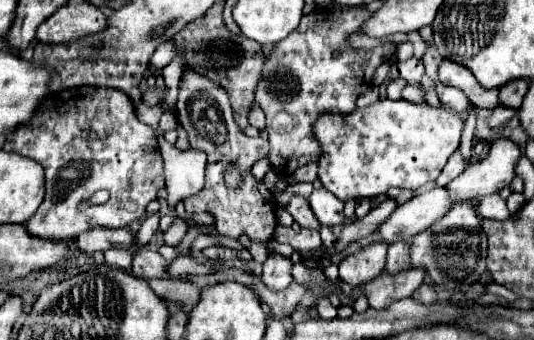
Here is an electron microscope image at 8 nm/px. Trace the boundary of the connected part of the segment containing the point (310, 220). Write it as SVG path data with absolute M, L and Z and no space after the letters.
M290 195L288 203L286 203L286 209L288 209L290 215L294 217L294 221L300 223L300 227L314 227L314 229L320 227L320 223L318 223L318 219L314 217L308 201L306 201L302 195Z

